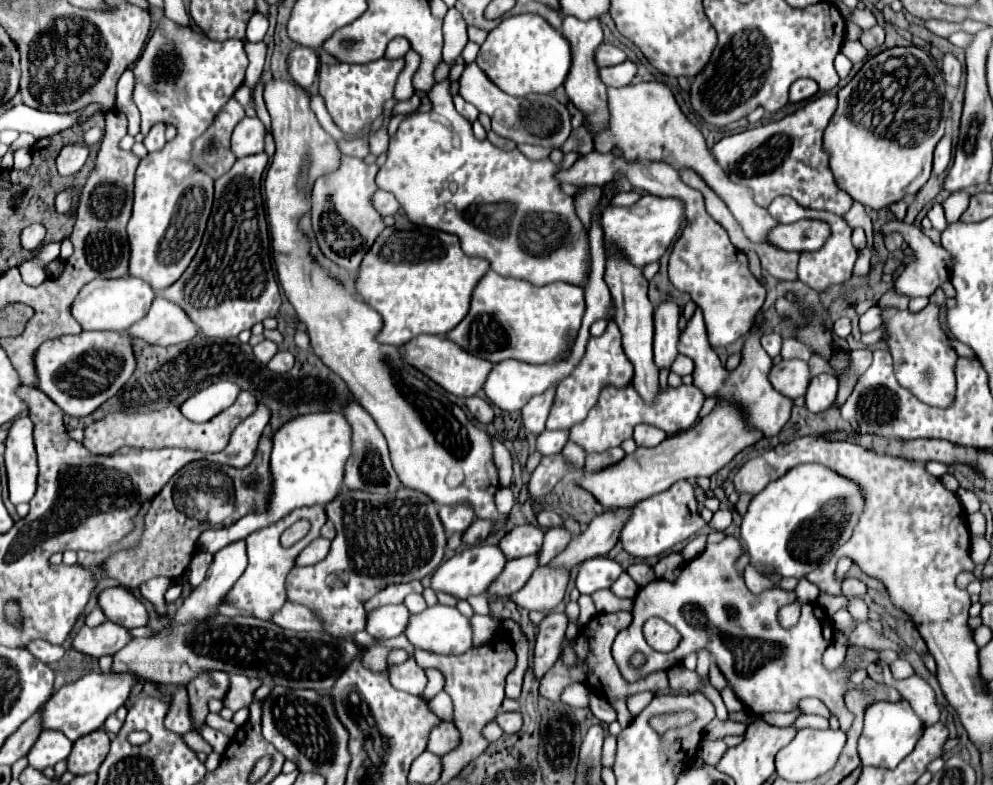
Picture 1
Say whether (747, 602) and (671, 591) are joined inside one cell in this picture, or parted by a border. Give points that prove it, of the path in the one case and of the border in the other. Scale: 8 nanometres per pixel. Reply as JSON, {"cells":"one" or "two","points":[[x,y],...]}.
{"cells":"one","points":[[709,588]]}

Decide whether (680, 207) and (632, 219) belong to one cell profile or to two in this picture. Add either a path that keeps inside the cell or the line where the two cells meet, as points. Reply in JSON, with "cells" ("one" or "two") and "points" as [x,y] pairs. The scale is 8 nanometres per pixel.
{"cells":"one","points":[[656,220]]}

